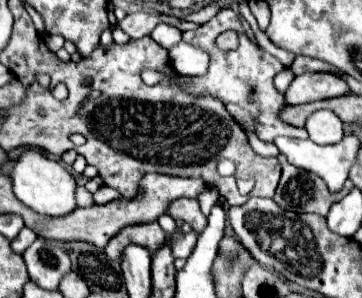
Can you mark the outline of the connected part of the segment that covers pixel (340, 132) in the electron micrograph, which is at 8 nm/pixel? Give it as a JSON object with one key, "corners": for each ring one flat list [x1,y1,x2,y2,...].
{"corners":[[318,110,306,120,306,130,316,144,338,144,344,138,344,124,334,112]]}

